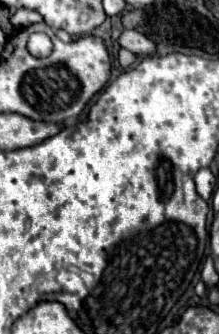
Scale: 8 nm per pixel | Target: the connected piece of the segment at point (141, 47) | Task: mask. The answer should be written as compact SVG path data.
M125 29L120 36L120 45L136 55L156 53L156 43L135 29Z

